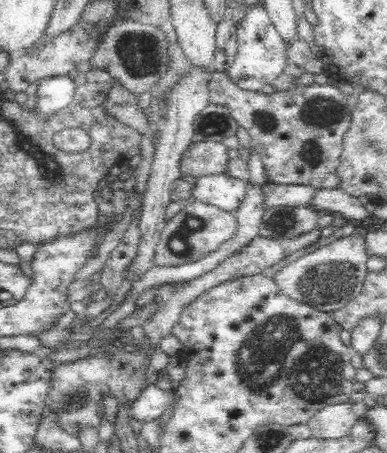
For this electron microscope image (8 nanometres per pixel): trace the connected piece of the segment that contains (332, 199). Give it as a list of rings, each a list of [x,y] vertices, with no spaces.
[[[316,189],[308,204],[313,210],[318,212],[328,212],[328,214],[338,214],[346,220],[362,220],[369,213],[358,198],[346,195],[340,189]]]

